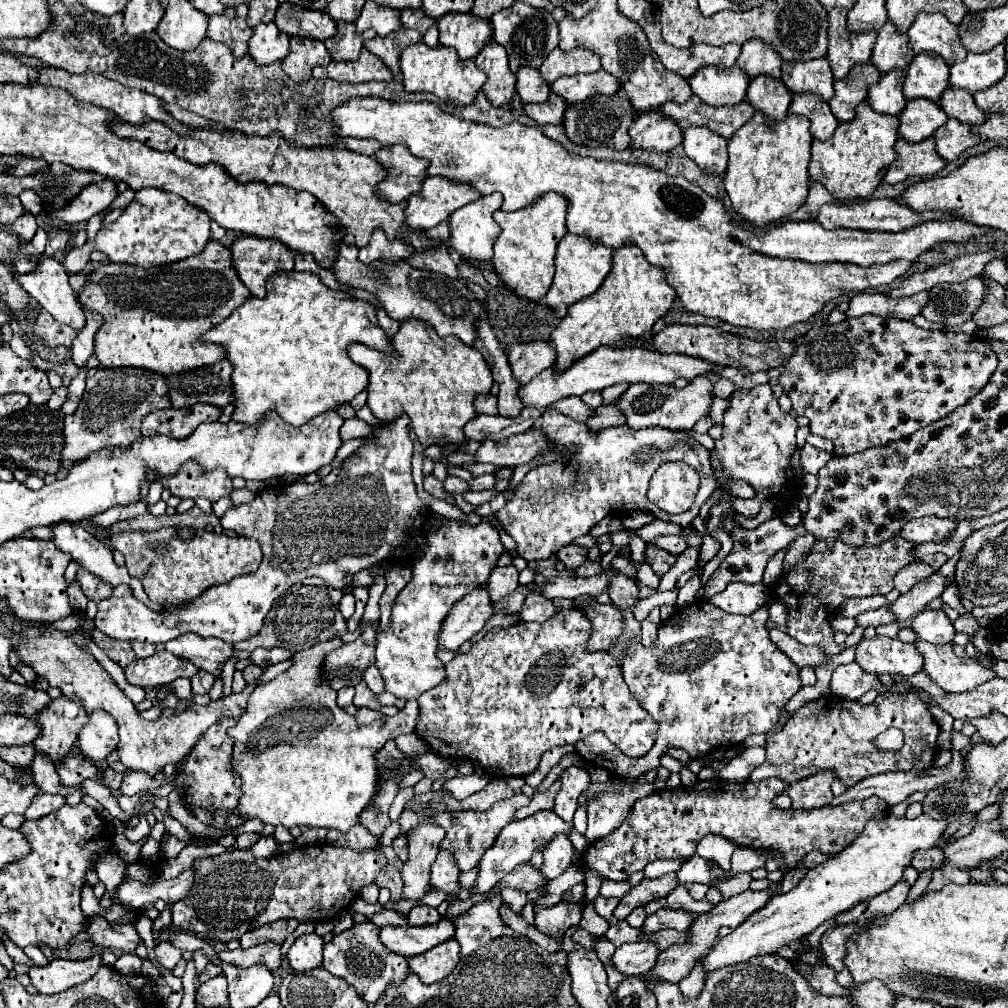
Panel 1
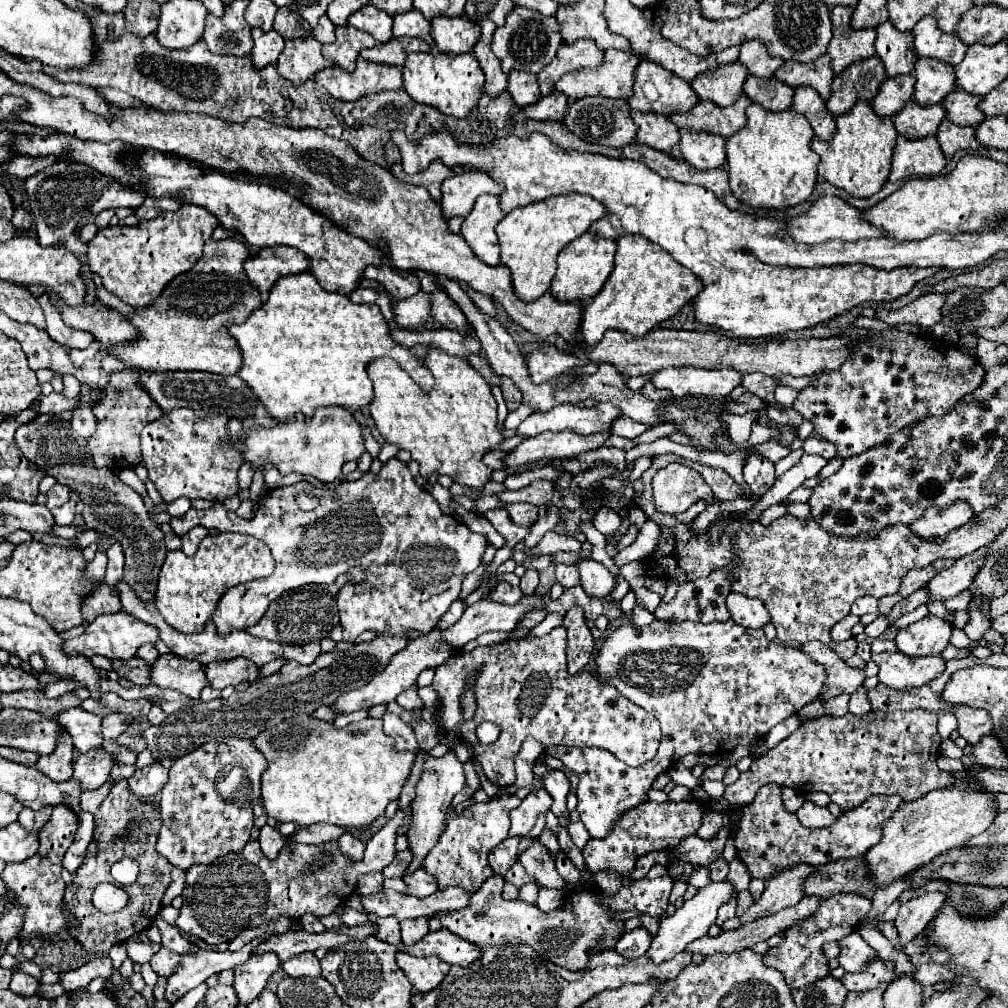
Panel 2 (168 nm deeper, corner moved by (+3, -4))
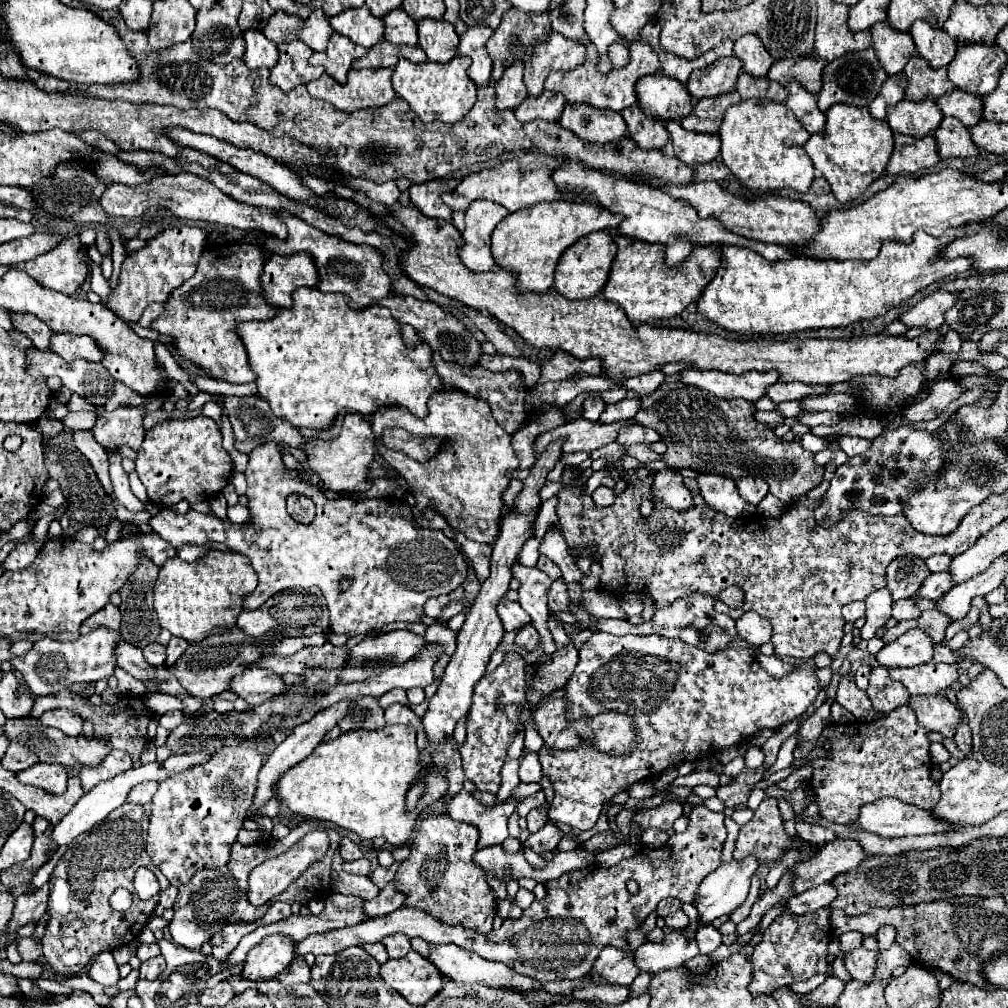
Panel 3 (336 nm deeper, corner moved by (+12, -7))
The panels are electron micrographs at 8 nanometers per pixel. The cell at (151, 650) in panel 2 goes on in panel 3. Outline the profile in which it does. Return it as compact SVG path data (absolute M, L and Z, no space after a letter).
M151 643L147 649L143 649L143 655L153 667L159 667L165 663L165 647L161 643Z

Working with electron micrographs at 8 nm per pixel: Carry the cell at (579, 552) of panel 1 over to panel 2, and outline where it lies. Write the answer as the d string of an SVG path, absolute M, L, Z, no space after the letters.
M556 564L556 580L564 586L564 588L570 588L570 586L576 586L580 584L580 572L576 568L576 564Z

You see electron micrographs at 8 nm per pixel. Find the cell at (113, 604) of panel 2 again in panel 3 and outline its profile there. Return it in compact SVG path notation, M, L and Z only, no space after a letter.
M107 603L107 607L103 607L101 611L97 611L95 615L91 615L91 619L87 619L83 625L81 625L81 633L91 633L95 631L95 627L107 627L107 629L113 629L117 631L119 629L119 623L121 623L121 613L115 605Z

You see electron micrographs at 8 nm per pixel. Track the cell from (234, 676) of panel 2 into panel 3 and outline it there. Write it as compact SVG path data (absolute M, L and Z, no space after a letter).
M249 667L241 675L237 675L231 683L231 691L235 691L241 699L251 705L261 705L277 695L287 693L287 685L281 675L273 671L263 671L259 667Z

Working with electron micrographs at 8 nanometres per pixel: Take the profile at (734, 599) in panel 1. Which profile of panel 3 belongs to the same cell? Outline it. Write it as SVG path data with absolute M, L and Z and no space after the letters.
M747 611L743 617L737 619L737 631L739 637L743 637L755 647L761 647L771 641L771 623L767 623L767 619L753 611Z

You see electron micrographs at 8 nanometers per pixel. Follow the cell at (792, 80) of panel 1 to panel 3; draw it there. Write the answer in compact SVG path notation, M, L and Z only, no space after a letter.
M799 57L799 59L779 59L773 63L769 71L769 79L787 85L791 81L801 83L809 93L819 93L821 89L821 71L825 67L825 59L819 57Z

